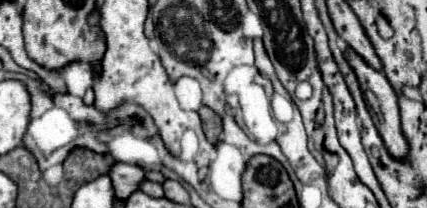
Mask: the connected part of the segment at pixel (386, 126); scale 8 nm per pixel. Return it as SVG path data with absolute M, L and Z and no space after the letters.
M347 48L345 50L345 56L347 56L347 62L351 64L357 80L359 80L359 86L361 86L361 92L363 92L363 98L365 98L365 104L373 116L373 124L377 126L381 138L385 140L385 146L389 150L389 154L393 158L405 158L407 156L407 142L403 138L403 132L401 132L401 122L399 122L399 106L397 106L397 94L393 92L389 80L383 76L381 70L375 70L371 68L353 48Z

